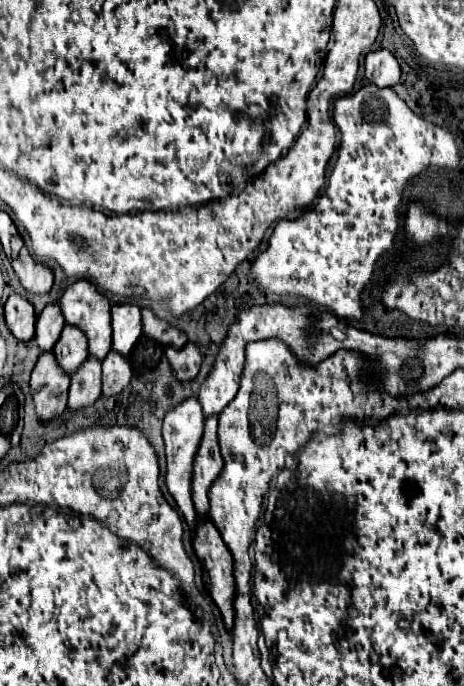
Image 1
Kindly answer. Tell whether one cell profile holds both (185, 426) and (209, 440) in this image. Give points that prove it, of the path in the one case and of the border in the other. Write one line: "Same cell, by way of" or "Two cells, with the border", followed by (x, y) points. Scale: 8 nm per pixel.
Two cells, with the border (199, 519), (192, 499), (192, 475), (195, 456), (202, 442), (205, 420)

